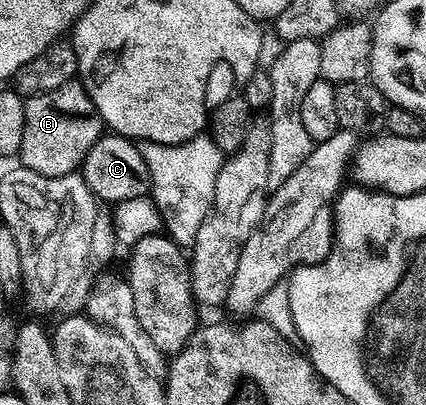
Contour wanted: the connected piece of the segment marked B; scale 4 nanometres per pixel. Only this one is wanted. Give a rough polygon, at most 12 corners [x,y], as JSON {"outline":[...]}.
{"outline":[[79,79],[27,97],[18,160],[73,175],[106,128]]}

